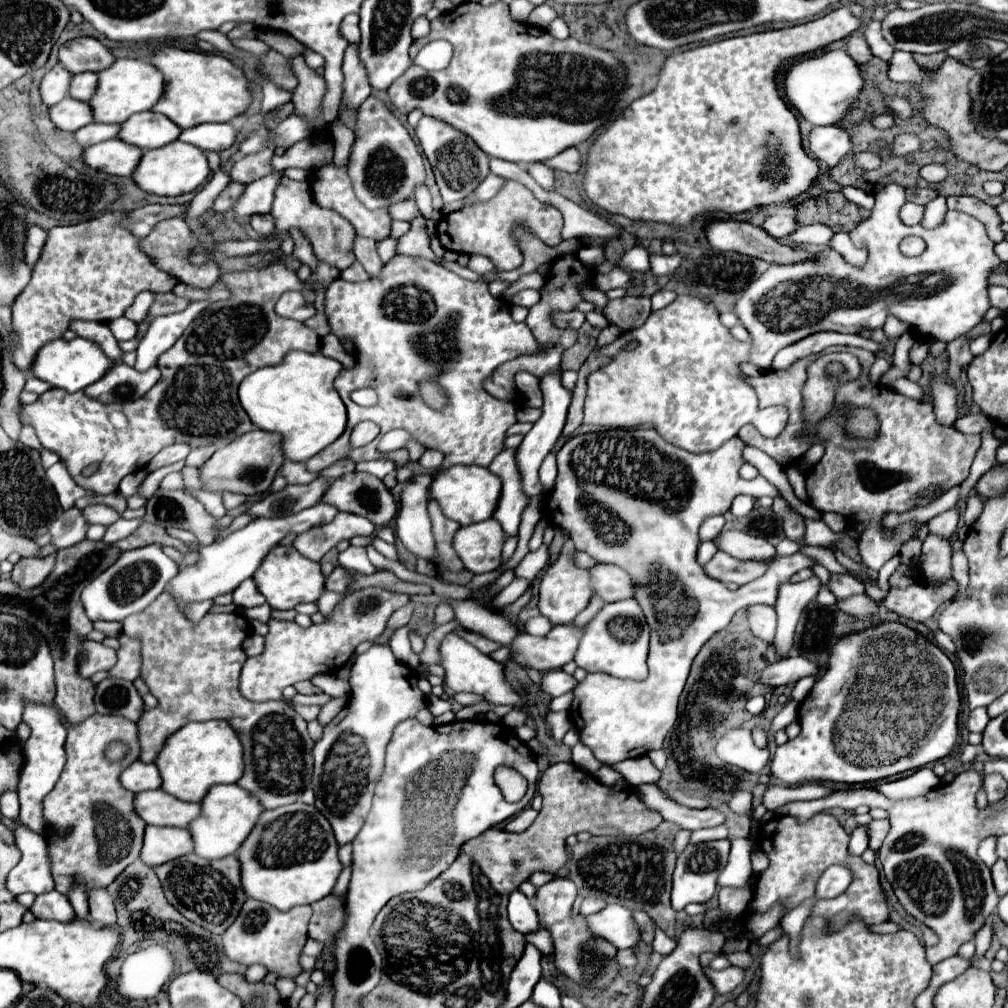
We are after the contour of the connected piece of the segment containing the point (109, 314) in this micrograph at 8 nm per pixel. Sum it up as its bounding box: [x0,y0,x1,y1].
[12,212,178,370]

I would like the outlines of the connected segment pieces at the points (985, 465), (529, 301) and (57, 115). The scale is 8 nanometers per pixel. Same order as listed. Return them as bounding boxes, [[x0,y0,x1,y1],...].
[[960,430,1002,500],[512,290,540,308],[50,98,92,132]]

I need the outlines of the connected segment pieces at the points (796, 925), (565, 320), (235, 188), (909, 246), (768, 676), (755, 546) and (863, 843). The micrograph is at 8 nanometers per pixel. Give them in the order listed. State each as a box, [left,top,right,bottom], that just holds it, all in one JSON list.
[[780,898,814,956],[554,312,586,328],[212,184,244,214],[900,237,925,257],[758,656,818,688],[716,530,776,560],[848,826,868,856]]

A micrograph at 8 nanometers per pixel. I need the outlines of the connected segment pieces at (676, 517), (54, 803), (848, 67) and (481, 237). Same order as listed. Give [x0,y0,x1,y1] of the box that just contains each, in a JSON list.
[[544,428,816,766],[44,714,144,894],[784,50,864,126],[438,180,562,270]]

